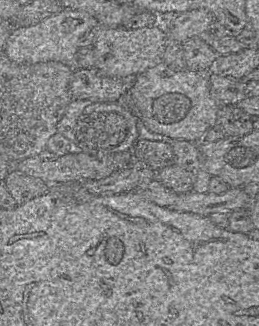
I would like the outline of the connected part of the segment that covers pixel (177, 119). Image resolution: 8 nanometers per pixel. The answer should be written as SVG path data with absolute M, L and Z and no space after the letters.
M162 61L137 75L132 97L143 124L150 131L168 136L174 141L199 143L206 132L218 123L221 105L211 94L210 71L188 68L175 71Z

